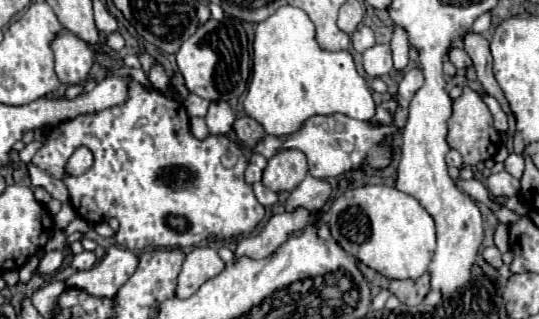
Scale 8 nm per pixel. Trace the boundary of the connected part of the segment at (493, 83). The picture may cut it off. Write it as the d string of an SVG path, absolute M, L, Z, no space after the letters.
M469 32L463 40L465 40L465 52L473 60L473 66L477 70L477 78L479 78L483 90L501 104L505 114L509 114L509 104L507 104L507 100L503 96L503 90L499 88L499 84L493 76L493 70L491 70L493 58L491 58L491 50L489 50L489 40L485 36L473 34L473 32Z

